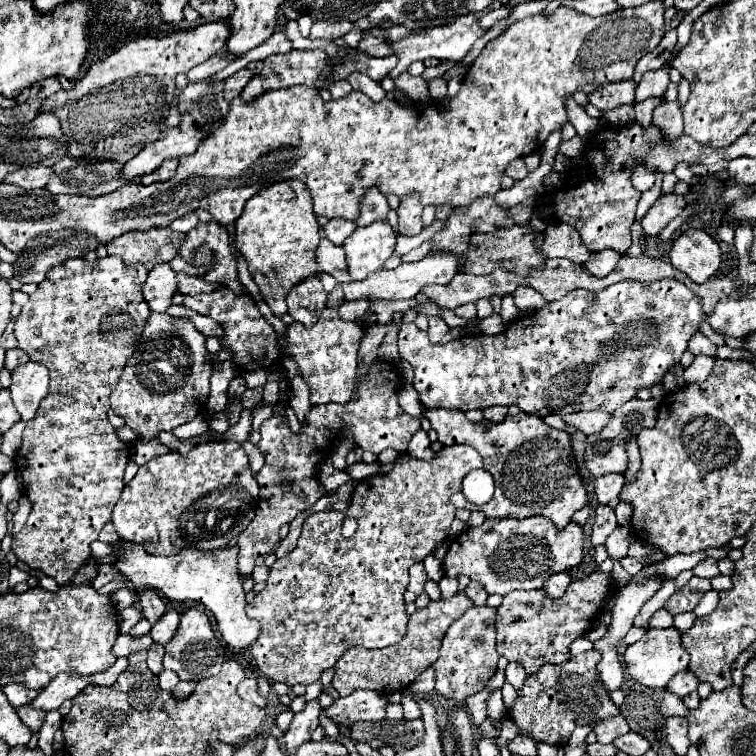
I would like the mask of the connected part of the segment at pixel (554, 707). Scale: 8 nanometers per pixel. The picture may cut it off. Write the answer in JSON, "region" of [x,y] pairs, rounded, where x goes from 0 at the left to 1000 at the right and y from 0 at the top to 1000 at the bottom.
{"region":[[[776,861],[776,864],[763,866],[761,872],[753,872],[747,880],[721,877],[708,893],[700,893],[694,906],[684,914],[687,922],[684,922],[681,933],[671,940],[671,948],[676,954],[681,954],[689,972],[700,972],[716,983],[745,988],[750,983],[753,972],[758,970],[758,964],[779,959],[784,954],[784,948],[787,948],[787,954],[798,954],[798,951],[819,946],[819,935],[813,935],[813,930],[808,930],[806,914],[800,911],[800,906],[795,903],[792,893],[790,893],[790,877],[792,874],[795,874],[792,861]]]}

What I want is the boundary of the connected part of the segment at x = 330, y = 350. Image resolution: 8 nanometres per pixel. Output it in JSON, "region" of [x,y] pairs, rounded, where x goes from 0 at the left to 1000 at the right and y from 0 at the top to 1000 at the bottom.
{"region":[[[430,409],[411,435],[403,435],[398,427],[385,427],[380,433],[380,446],[385,451],[382,470],[398,485],[401,501],[411,512],[414,536],[459,533],[464,528],[472,501],[472,459],[480,440],[475,427],[448,422],[446,409]]]}

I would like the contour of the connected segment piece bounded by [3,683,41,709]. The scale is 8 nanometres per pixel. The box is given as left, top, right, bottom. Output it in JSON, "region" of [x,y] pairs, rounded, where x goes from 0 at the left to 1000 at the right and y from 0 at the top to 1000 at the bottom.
{"region":[[[12,903],[9,909],[4,909],[4,917],[9,919],[12,930],[22,938],[25,933],[36,933],[38,927],[44,927],[54,914],[36,911],[36,909],[33,909],[33,906],[28,906],[28,903]]]}

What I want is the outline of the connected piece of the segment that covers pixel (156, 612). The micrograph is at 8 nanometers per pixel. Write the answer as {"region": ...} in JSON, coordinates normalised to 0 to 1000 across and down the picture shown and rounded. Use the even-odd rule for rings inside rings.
{"region":[[[189,779],[184,784],[184,803],[189,816],[202,827],[210,821],[210,816],[221,808],[218,795],[210,790],[210,784],[205,779]]]}

